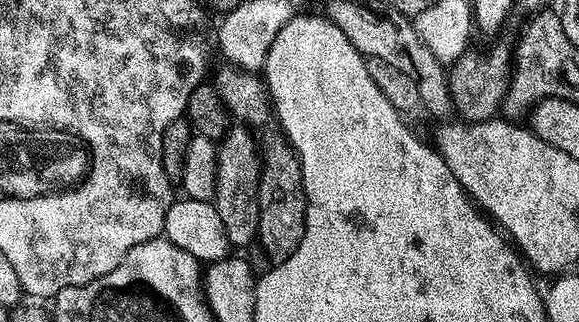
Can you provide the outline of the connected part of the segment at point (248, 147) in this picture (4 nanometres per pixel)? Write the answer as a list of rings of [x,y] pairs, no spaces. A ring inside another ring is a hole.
[[[238,123],[231,126],[221,140],[218,147],[217,185],[213,204],[218,215],[226,217],[226,233],[250,233],[255,240],[259,227],[259,203],[255,199],[255,185],[261,170],[261,162],[257,159],[257,144],[250,136],[251,130]],[[222,209],[226,209],[226,213],[222,213]]]

